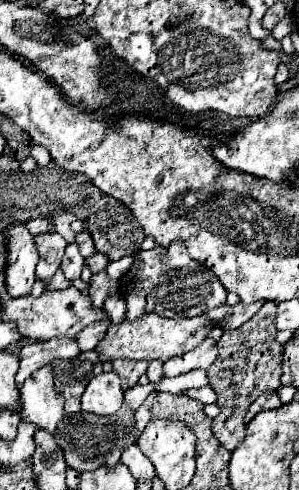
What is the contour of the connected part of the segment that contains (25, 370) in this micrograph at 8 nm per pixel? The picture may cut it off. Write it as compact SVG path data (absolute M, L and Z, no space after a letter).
M49 340L49 342L35 342L35 344L27 344L21 348L19 352L19 372L17 372L17 386L21 386L37 368L61 358L75 358L79 354L77 342L75 340Z

